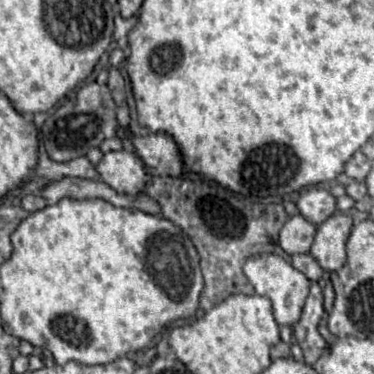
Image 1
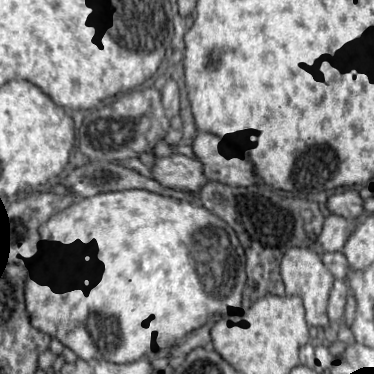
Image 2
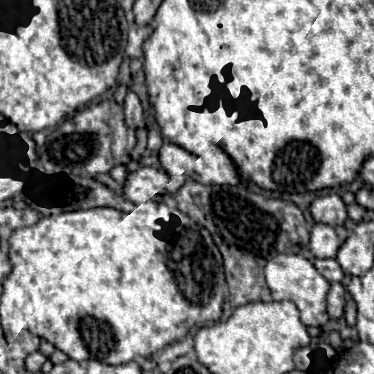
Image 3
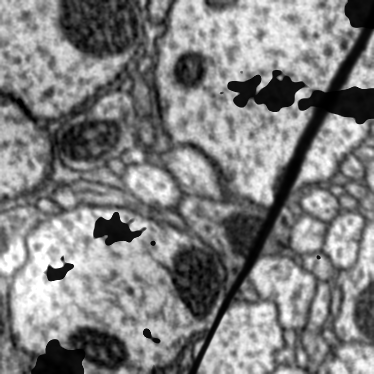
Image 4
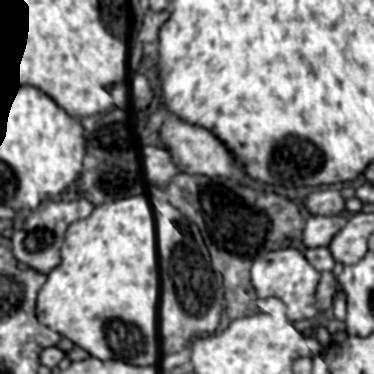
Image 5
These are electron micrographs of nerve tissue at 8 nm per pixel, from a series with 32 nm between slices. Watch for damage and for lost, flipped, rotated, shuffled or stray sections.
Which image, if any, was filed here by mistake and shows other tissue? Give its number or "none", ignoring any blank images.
none

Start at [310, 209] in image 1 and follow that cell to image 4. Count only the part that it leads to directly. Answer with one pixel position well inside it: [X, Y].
[322, 204]

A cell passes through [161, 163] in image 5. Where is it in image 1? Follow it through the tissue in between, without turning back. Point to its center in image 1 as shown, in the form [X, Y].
[124, 171]

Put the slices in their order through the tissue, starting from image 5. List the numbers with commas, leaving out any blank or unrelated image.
5, 3, 2, 4, 1

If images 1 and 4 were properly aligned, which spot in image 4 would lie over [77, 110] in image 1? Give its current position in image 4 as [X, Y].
[96, 118]

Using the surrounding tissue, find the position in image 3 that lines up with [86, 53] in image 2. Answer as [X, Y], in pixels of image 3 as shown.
[44, 72]

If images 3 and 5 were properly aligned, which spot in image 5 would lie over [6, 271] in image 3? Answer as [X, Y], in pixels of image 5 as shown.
[55, 263]

